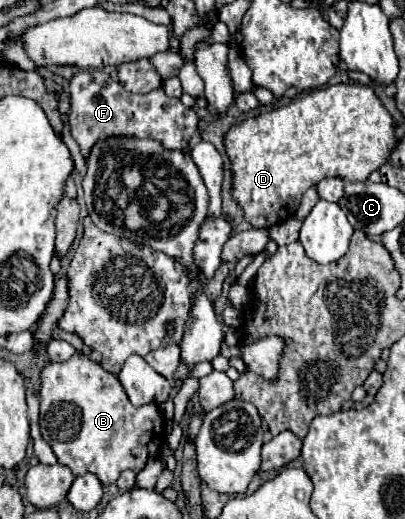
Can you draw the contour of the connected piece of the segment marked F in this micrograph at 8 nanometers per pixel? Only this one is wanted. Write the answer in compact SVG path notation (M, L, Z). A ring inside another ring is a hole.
M78 71L70 79L70 95L72 95L72 111L68 115L70 133L74 141L80 145L84 159L92 147L110 137L136 137L136 139L154 139L160 141L164 149L184 151L198 131L198 115L194 109L184 107L180 99L168 97L162 87L146 93L132 95L126 93L120 83L112 81L102 71Z

